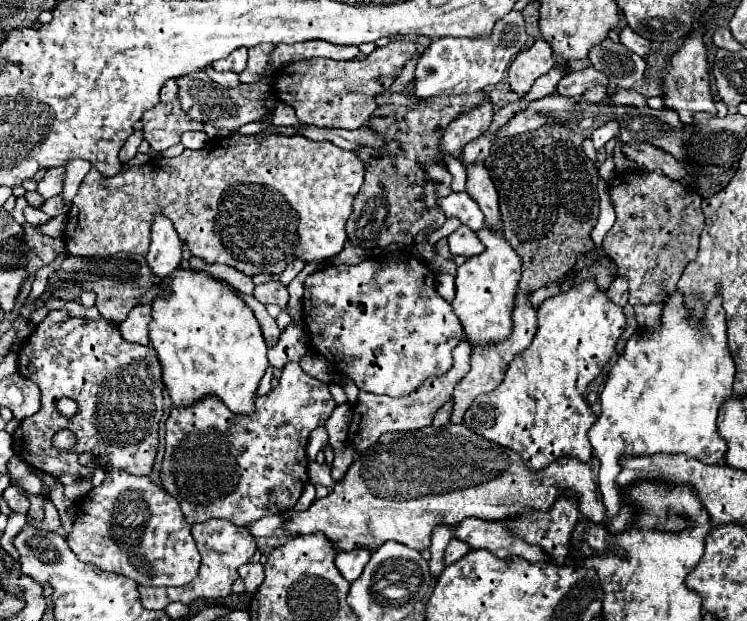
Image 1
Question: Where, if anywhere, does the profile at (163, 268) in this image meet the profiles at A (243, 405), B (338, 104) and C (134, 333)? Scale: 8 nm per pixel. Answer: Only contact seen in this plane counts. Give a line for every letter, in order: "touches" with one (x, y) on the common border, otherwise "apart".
A: touches (169, 274)
B: apart
C: apart

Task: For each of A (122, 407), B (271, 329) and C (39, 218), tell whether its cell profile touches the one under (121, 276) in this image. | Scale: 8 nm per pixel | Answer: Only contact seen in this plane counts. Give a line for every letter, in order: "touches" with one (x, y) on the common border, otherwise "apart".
A: touches (109, 320)
B: apart
C: apart

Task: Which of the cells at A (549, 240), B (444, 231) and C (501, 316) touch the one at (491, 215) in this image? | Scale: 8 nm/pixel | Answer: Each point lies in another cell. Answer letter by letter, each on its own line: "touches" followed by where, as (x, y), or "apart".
A: touches (496, 192)
B: apart
C: touches (491, 228)

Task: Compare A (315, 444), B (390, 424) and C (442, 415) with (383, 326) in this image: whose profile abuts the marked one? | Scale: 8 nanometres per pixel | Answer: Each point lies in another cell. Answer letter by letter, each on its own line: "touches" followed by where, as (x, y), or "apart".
A: apart
B: touches (422, 383)
C: apart

